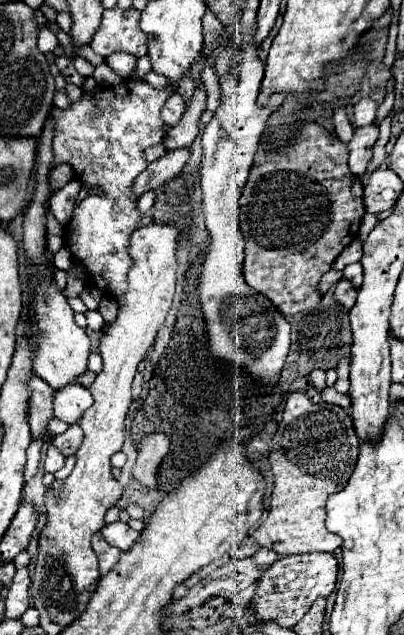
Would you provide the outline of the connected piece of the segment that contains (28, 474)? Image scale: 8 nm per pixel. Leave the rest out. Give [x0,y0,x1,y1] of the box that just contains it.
[25,440,43,482]

